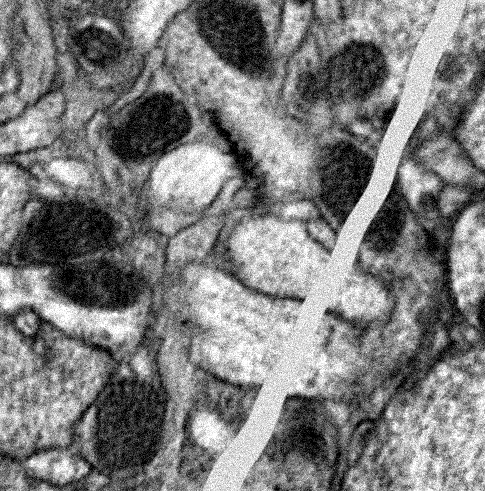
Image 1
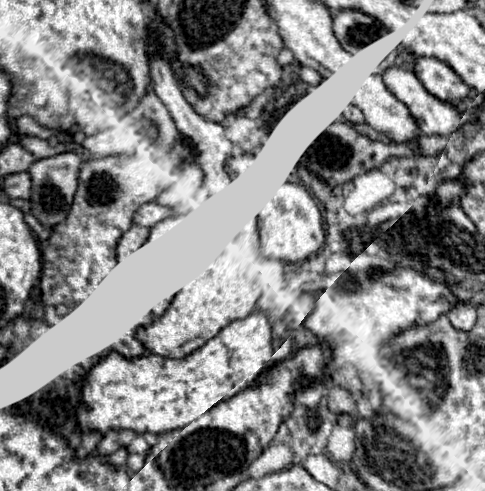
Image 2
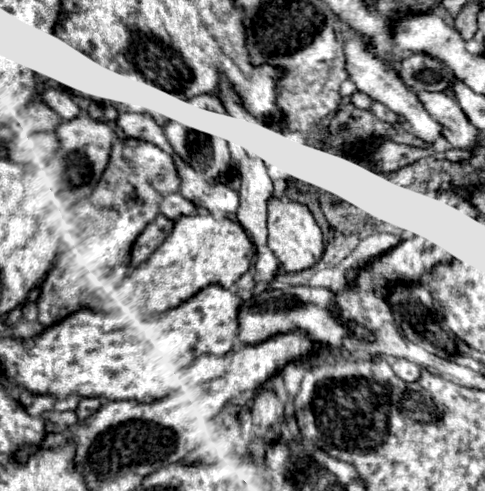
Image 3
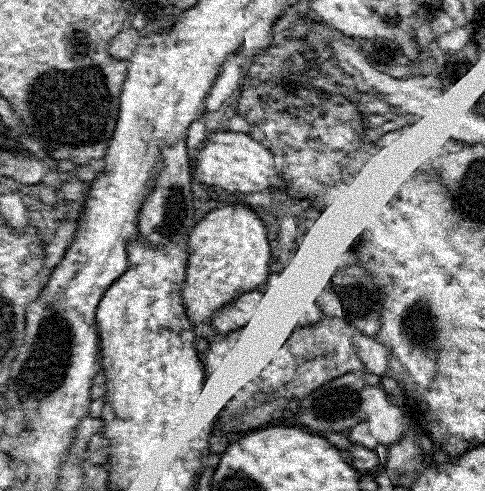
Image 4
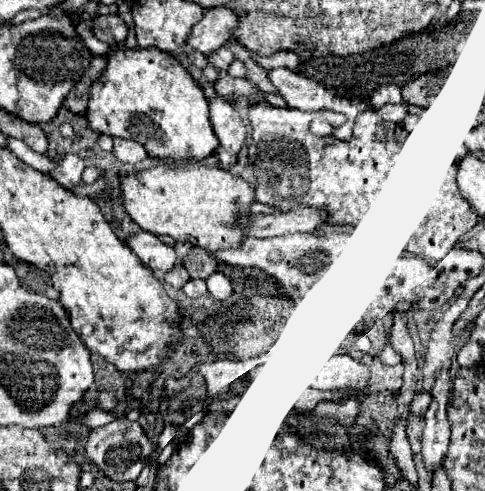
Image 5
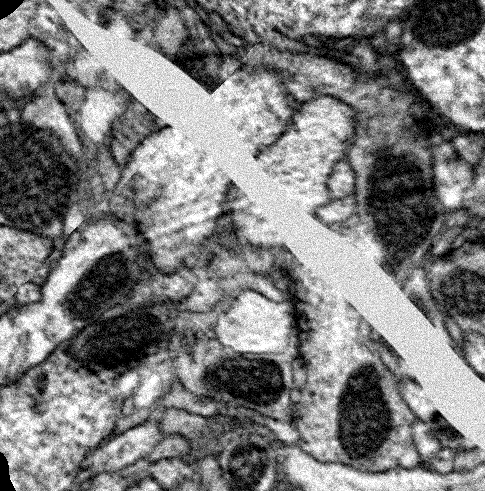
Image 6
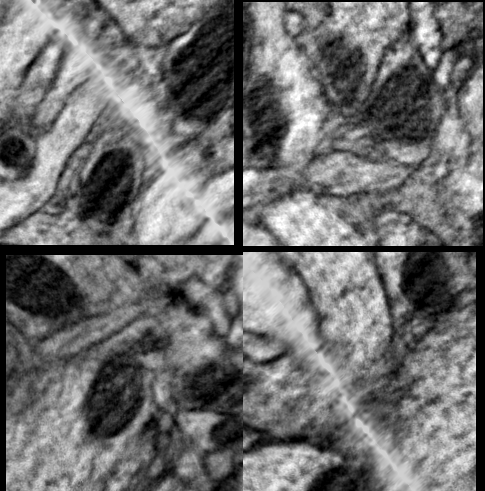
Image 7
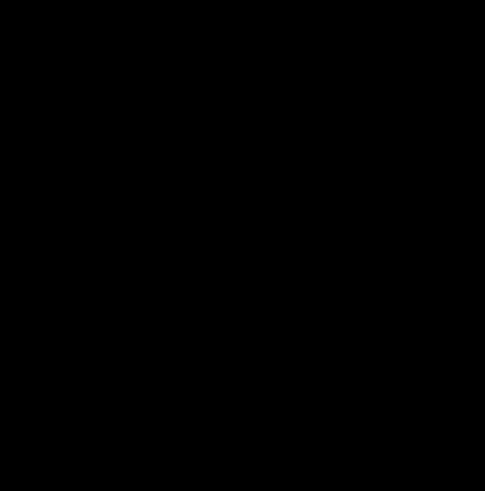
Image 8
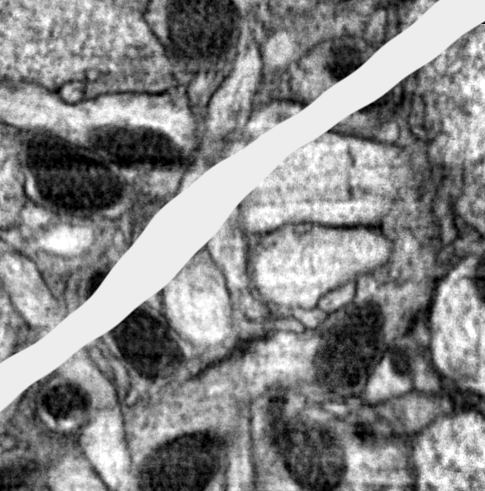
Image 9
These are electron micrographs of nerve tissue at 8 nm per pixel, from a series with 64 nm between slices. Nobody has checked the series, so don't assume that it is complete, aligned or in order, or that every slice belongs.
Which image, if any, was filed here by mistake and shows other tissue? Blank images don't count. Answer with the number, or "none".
5

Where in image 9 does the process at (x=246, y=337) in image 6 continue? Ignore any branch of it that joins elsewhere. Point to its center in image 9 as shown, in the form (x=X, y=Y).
(x=196, y=301)

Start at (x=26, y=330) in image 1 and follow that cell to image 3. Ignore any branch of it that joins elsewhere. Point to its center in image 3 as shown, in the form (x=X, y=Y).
(x=407, y=372)

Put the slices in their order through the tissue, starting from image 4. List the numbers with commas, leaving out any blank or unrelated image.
4, 3, 2, 7, 9, 1, 6

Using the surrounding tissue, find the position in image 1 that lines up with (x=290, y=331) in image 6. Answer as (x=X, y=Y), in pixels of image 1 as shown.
(x=225, y=149)

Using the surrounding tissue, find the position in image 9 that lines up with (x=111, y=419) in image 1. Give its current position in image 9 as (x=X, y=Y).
(x=184, y=35)

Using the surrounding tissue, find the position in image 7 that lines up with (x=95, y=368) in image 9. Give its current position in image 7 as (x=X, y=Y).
(x=60, y=169)

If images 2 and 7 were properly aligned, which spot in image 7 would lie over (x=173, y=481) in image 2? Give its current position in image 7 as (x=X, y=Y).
(x=453, y=312)

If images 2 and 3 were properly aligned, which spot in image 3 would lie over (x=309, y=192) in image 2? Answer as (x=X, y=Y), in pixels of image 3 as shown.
(x=316, y=212)

